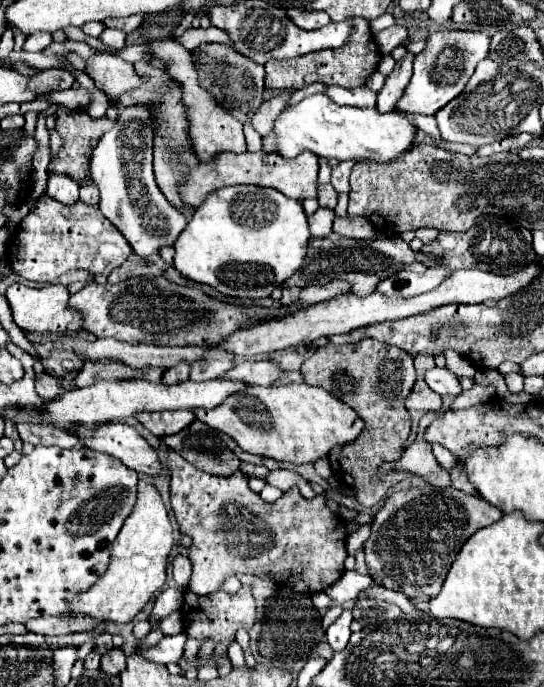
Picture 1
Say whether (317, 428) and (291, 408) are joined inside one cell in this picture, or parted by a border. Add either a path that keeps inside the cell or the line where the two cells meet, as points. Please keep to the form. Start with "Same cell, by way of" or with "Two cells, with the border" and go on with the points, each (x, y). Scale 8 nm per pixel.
Same cell, by way of (306, 411)

